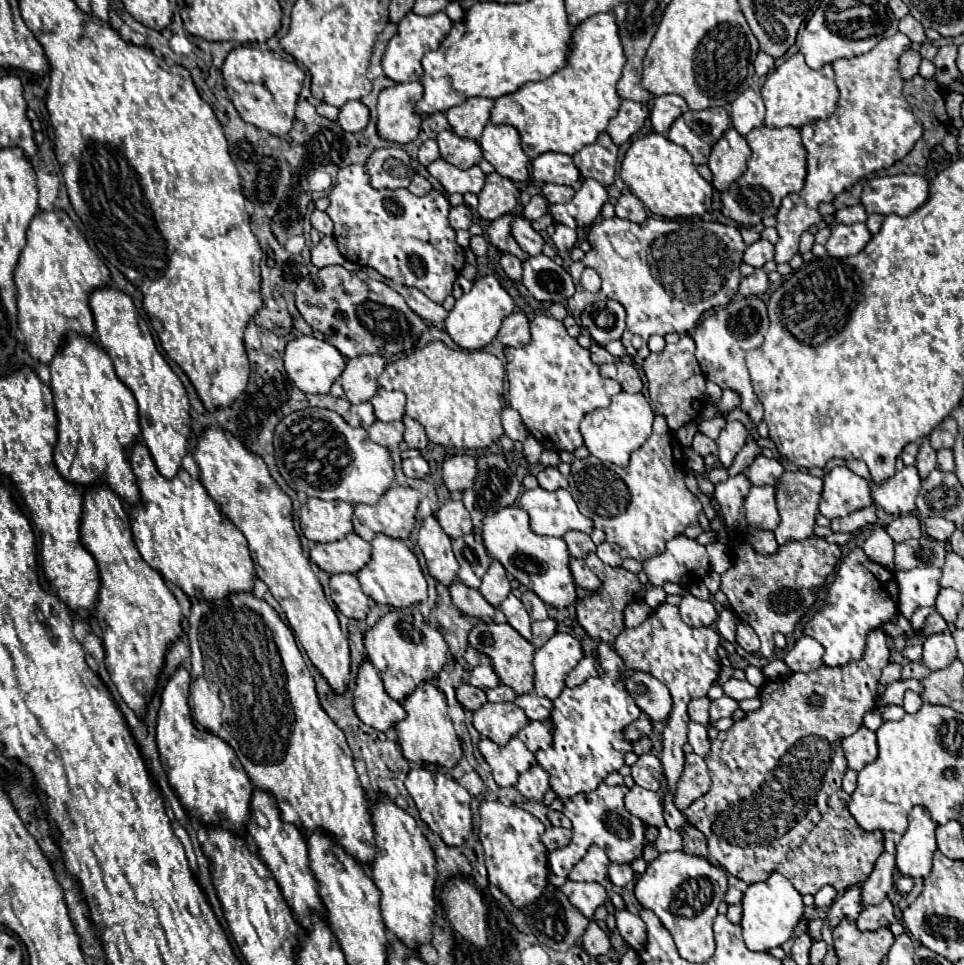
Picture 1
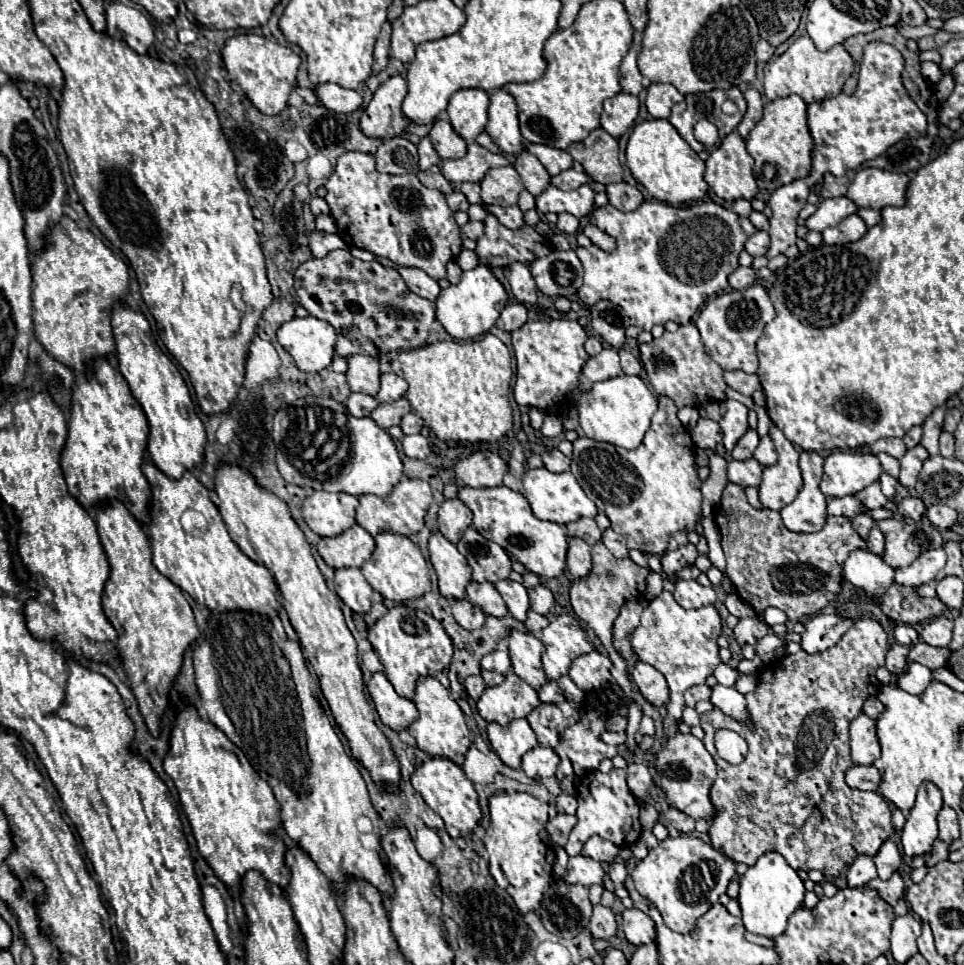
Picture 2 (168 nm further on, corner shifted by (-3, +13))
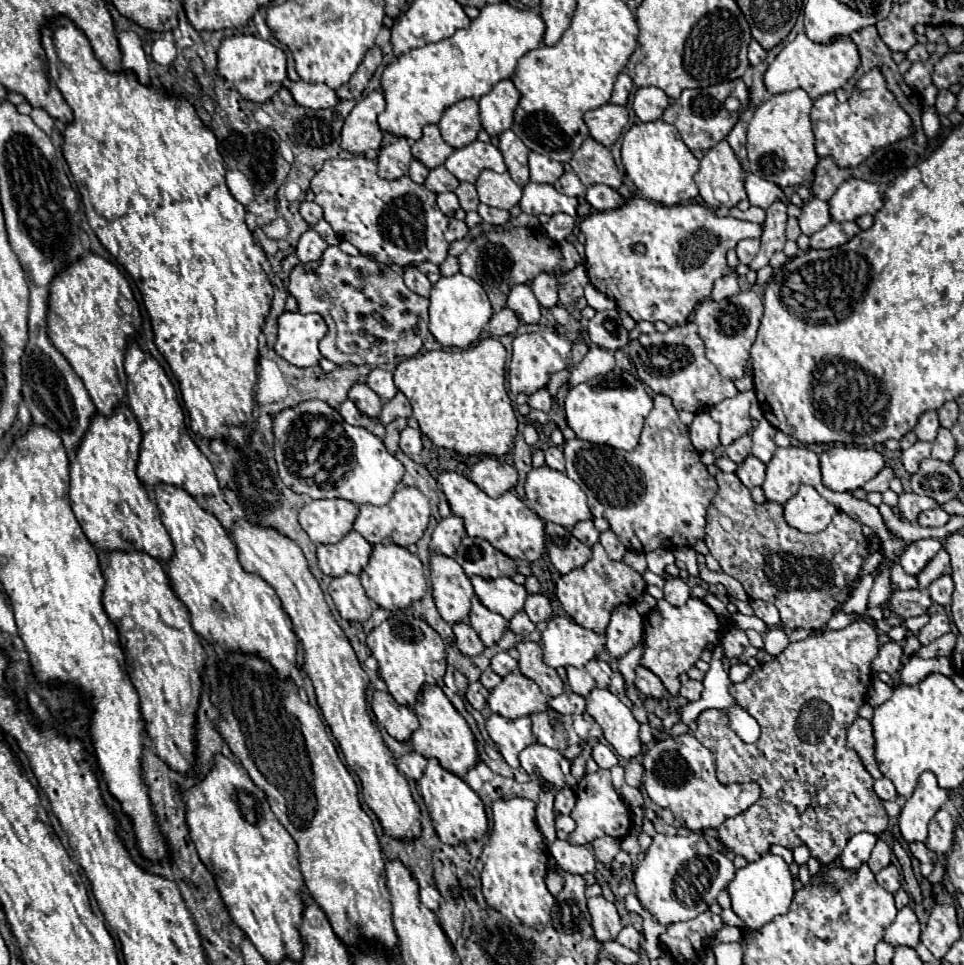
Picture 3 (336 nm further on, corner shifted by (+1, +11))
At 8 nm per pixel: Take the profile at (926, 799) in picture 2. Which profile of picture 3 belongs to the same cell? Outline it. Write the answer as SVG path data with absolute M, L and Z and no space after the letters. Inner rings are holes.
M924 772L918 778L914 794L906 800L900 812L900 832L906 842L924 842L928 838L928 822L948 800L948 792L938 786L932 772Z

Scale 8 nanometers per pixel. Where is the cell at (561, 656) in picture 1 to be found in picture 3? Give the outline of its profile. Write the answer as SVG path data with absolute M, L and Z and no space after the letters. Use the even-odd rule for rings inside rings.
M558 616L546 622L546 626L542 626L542 648L544 648L544 662L552 668L558 666L576 666L576 668L584 668L588 660L596 658L606 644L606 636L586 630L582 626L578 626L574 620Z

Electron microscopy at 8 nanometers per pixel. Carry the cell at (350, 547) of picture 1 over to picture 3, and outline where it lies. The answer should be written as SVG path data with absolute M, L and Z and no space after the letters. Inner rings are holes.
M348 532L338 544L320 544L316 550L318 566L326 576L360 574L366 568L372 554L372 544L368 544L358 532Z

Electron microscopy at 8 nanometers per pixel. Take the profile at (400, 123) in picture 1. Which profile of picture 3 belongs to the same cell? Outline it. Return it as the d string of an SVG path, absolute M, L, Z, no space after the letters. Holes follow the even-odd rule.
M370 92L352 108L340 132L340 144L346 152L364 154L380 146L382 130L376 118L384 108L386 108L386 100L382 92Z

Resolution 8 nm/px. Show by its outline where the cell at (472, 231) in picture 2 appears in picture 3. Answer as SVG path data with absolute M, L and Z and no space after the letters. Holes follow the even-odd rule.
M450 218L450 224L448 224L448 230L446 230L444 238L446 238L448 242L454 242L454 240L462 240L466 234L468 234L466 222L460 222L460 220L456 220L456 218Z

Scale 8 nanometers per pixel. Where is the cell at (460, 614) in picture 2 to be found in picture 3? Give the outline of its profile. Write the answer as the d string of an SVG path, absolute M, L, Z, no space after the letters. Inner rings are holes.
M468 622L456 624L456 626L452 626L452 628L454 628L454 636L456 636L458 650L460 650L464 656L478 656L478 654L484 650L484 644L480 642L478 634L472 630L472 626L470 626Z

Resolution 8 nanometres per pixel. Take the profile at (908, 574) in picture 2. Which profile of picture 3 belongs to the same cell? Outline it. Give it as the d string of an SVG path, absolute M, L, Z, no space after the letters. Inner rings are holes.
M926 538L926 540L916 540L916 542L910 542L902 556L900 556L900 564L904 568L906 574L912 574L916 576L930 560L932 556L942 548L942 542L936 540L936 538Z

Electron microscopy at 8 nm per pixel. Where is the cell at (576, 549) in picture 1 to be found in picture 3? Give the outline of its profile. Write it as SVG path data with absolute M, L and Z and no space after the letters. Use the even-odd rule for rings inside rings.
M584 520L584 522L578 522L574 528L572 528L572 534L584 542L586 546L594 546L598 542L598 536L600 532L594 528L594 522L592 520Z

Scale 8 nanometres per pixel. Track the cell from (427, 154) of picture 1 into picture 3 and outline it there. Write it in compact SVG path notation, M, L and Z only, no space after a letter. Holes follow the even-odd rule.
M412 160L410 162L410 174L408 174L416 184L424 184L426 176L428 176L428 168L422 166L418 160Z

